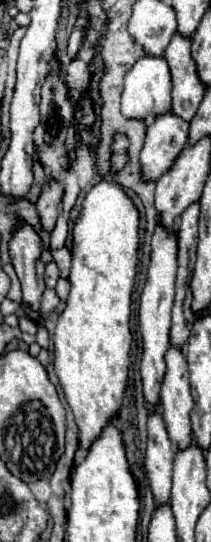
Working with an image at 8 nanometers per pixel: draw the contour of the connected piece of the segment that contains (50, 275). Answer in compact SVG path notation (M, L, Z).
M49 262L47 268L45 268L45 286L47 286L47 288L55 288L57 280L59 280L57 264L55 264L55 262Z

